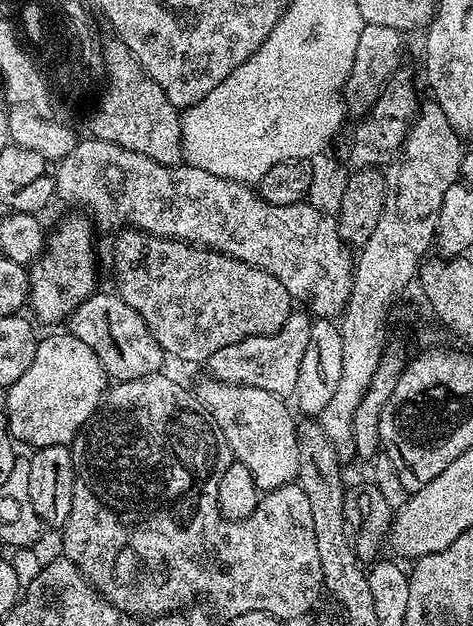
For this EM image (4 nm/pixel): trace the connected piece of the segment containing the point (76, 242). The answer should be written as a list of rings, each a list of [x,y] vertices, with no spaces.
[[[86,215],[67,216],[45,240],[45,251],[30,265],[29,308],[47,324],[66,321],[96,291],[95,248],[91,245],[93,224]]]

